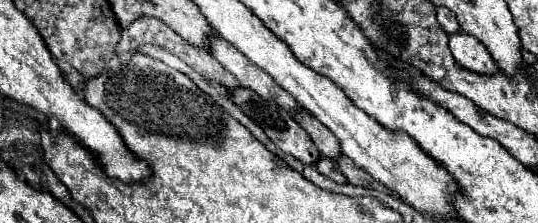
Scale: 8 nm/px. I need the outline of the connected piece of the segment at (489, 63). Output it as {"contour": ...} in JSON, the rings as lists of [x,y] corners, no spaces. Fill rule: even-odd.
{"contour":[[[453,33],[449,35],[449,47],[455,61],[469,71],[475,71],[481,75],[493,75],[499,71],[497,63],[493,61],[485,45],[481,45],[481,41],[475,39],[473,35]]]}

